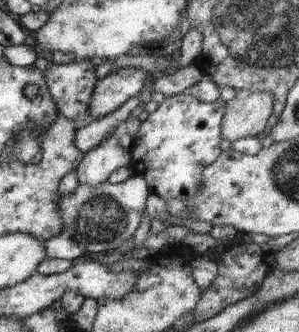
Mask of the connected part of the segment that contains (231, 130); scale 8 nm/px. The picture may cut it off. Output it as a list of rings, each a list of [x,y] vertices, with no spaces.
[[[250,89],[236,91],[236,96],[226,102],[224,116],[221,122],[221,136],[230,142],[244,137],[261,137],[268,127],[268,119],[272,116],[274,96],[268,92]]]

